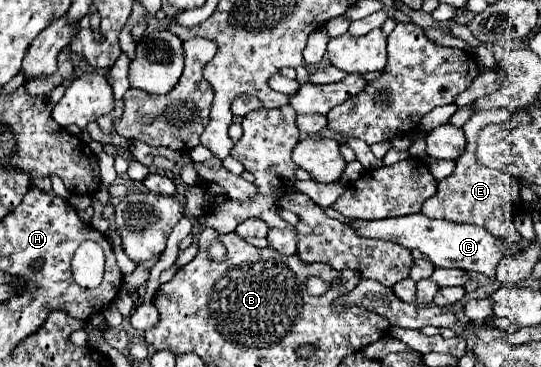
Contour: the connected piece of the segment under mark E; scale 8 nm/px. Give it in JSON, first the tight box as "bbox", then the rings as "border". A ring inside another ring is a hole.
{"bbox":[422,109,520,233],"border":[[[488,109],[488,111],[478,111],[474,113],[466,125],[462,127],[464,135],[466,135],[466,151],[456,159],[456,169],[450,177],[442,179],[438,185],[438,193],[434,197],[430,197],[428,201],[424,201],[422,205],[422,213],[430,219],[446,219],[446,221],[468,221],[474,225],[484,225],[484,219],[488,219],[488,231],[494,233],[494,211],[502,209],[510,209],[510,205],[520,205],[520,185],[514,177],[510,177],[508,173],[484,167],[478,163],[476,159],[476,141],[480,131],[490,125],[490,123],[504,123],[508,121],[508,109]]]}

